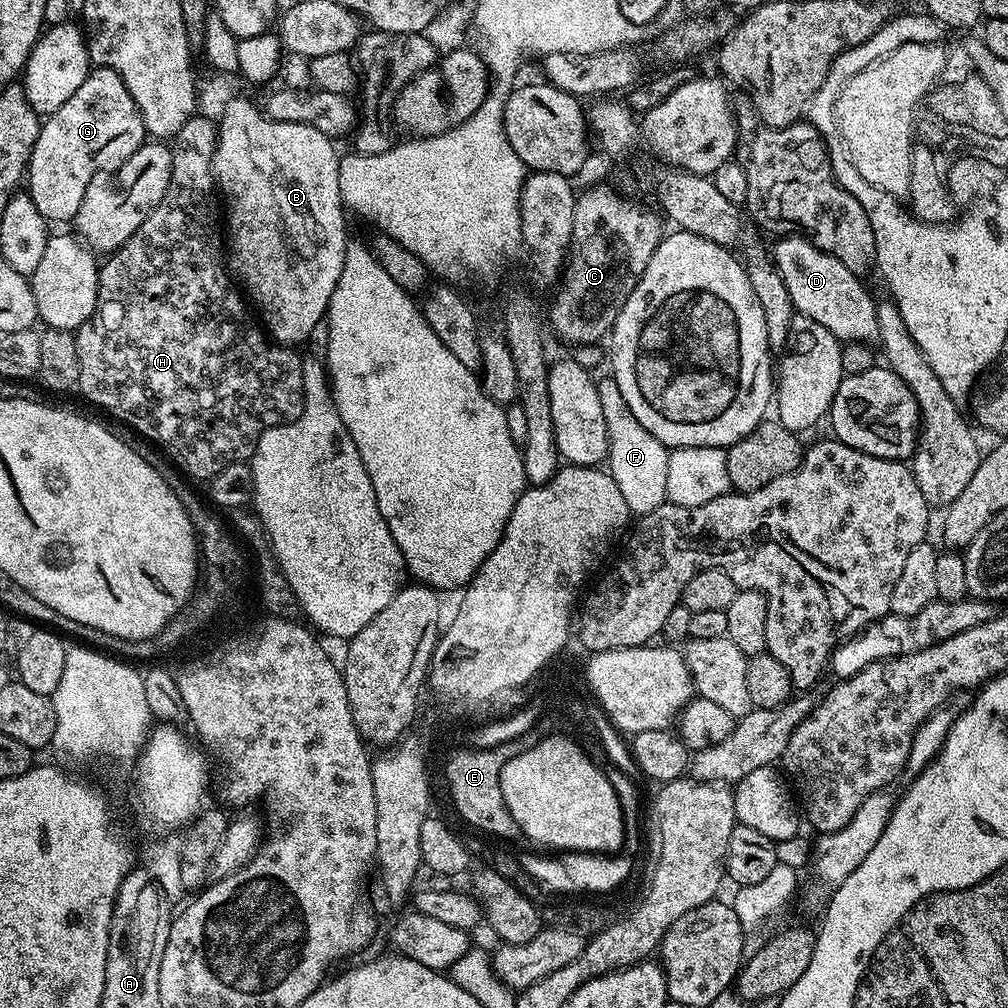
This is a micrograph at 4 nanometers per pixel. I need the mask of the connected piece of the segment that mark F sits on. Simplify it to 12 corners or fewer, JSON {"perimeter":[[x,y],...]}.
{"perimeter":[[599,381],[606,470],[633,517],[667,501],[667,448]]}

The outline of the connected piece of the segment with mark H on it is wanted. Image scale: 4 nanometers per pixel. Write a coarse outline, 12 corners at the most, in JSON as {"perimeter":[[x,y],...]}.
{"perimeter":[[203,114],[100,264],[78,392],[211,481],[304,409],[228,289]]}

